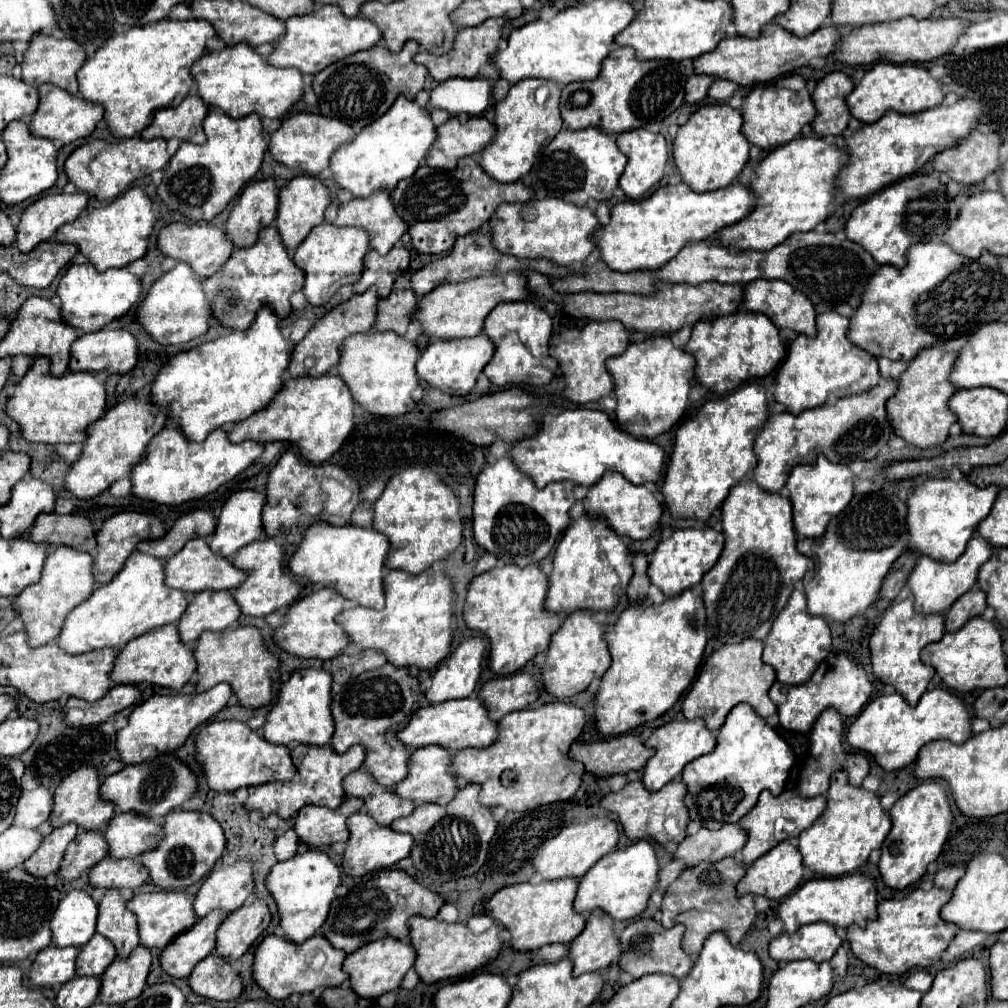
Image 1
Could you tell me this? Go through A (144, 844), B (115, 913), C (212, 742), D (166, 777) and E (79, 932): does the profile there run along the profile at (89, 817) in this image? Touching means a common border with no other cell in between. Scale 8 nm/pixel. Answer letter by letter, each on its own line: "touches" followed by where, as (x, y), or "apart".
A: touches (111, 820)
B: apart
C: apart
D: touches (104, 798)
E: apart

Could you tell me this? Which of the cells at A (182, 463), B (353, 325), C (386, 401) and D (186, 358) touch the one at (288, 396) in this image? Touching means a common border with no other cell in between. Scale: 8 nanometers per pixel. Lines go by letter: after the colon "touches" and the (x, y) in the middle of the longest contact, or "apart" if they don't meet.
A: touches (242, 441)
B: touches (308, 375)
C: touches (348, 388)
D: touches (259, 410)

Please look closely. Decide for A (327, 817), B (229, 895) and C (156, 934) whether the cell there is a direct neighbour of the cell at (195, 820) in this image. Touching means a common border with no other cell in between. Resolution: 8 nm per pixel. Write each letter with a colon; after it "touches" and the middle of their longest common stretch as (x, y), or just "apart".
A: apart
B: touches (207, 875)
C: touches (174, 889)

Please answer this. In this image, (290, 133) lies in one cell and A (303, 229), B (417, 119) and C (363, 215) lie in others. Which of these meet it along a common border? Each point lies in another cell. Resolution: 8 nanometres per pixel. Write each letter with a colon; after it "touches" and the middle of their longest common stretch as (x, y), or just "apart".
A: touches (311, 174)
B: touches (337, 150)
C: apart

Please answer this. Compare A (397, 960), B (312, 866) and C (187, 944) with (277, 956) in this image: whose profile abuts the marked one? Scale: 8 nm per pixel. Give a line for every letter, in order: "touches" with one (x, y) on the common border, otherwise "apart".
A: touches (345, 970)
B: touches (299, 942)
C: apart

